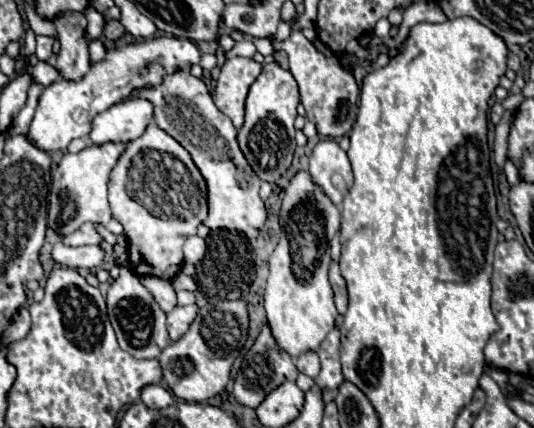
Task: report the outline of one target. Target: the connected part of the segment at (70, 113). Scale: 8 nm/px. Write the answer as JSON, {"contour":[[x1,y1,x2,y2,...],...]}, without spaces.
{"contour":[[161,36,153,40,115,46,107,52,107,58,103,62,91,64,91,70,79,82,59,80,41,92,35,116,27,130,27,138,31,144,45,152,65,150,73,138,89,136,91,120,95,118,95,114,107,110,119,100,129,98,131,90,143,88,147,84,157,86,165,74,189,70,193,64,199,64,199,60,201,52,197,44,187,38]]}

